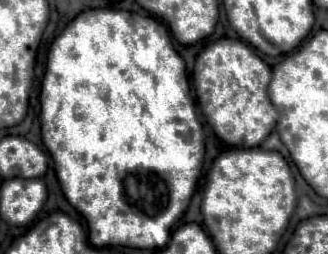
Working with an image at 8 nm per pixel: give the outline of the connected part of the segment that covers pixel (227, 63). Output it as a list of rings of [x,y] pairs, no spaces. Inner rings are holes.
[[[220,38],[207,44],[196,58],[192,82],[208,124],[226,144],[256,148],[274,130],[276,108],[268,98],[270,66],[250,44],[232,38]]]

